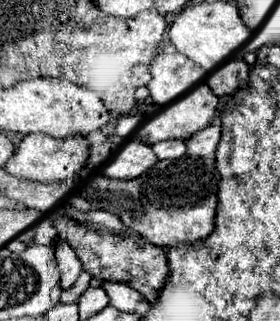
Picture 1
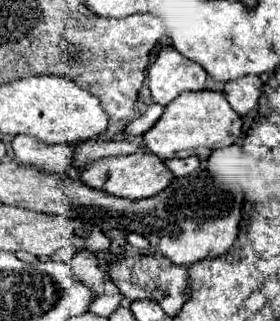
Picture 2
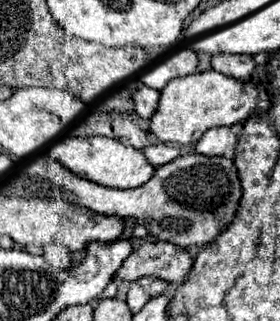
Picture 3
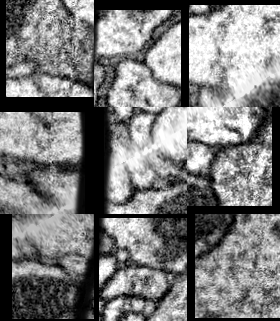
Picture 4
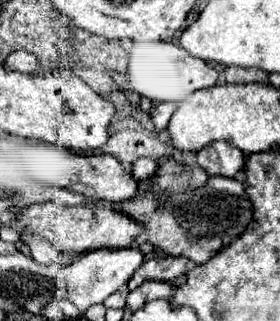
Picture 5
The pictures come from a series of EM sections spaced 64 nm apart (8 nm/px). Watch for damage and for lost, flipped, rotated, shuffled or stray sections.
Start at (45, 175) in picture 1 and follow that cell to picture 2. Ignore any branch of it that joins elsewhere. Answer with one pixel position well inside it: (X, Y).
(55, 160)

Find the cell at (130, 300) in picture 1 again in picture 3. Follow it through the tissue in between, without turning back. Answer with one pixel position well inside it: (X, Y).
(141, 291)

